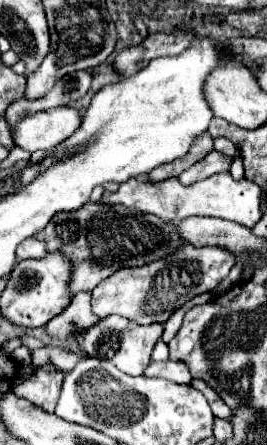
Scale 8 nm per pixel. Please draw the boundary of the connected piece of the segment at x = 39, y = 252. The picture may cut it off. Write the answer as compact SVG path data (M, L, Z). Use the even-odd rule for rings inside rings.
M28 238L24 240L18 250L16 250L16 256L18 260L26 260L26 258L44 258L48 252L44 248L44 242L42 240L36 240L36 238Z

